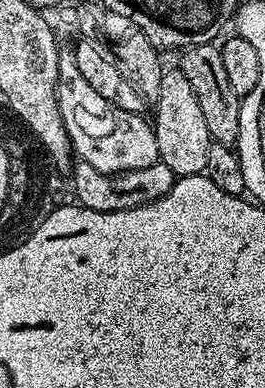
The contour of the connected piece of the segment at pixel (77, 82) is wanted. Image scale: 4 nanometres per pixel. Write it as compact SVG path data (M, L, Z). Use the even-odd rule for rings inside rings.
M71 51L62 52L59 59L57 102L59 103L59 111L63 115L63 123L69 136L69 142L73 145L74 154L80 160L91 163L91 167L95 167L95 171L126 173L127 171L135 171L139 167L151 167L159 159L155 135L151 132L150 122L140 113L123 111L123 107L115 107L115 103L107 103L107 99L103 99L103 95L96 93L91 88L91 83L87 83L87 79L83 79L79 67L75 67L75 55Z

